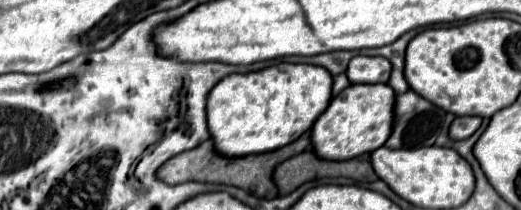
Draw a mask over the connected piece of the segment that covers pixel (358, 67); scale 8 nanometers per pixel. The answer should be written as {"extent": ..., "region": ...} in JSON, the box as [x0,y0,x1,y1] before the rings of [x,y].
{"extent":[346,55,392,83],"region":[[[358,55],[350,61],[346,75],[350,83],[388,83],[390,69],[392,65],[384,57]]]}

